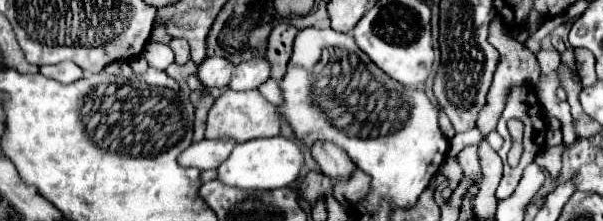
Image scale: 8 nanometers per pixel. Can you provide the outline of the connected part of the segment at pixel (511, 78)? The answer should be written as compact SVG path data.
M497 20L491 22L489 26L489 42L499 50L499 64L497 64L497 70L495 70L495 78L493 78L493 84L489 88L489 94L487 94L487 104L483 106L481 114L479 114L479 120L477 120L477 126L483 126L485 128L485 134L487 134L487 128L493 130L501 112L503 112L503 104L505 104L505 98L507 98L507 92L511 92L511 88L515 84L535 84L535 78L539 78L539 64L537 64L537 58L535 54L531 54L523 44L519 44L509 28Z

